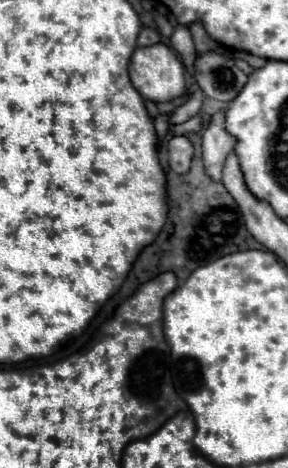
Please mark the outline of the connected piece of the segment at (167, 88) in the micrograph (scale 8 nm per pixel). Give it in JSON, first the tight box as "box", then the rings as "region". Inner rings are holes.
{"box":[130,43,184,103],"region":[[[162,43],[138,47],[130,59],[130,81],[136,91],[154,103],[166,103],[184,95],[184,67]]]}

